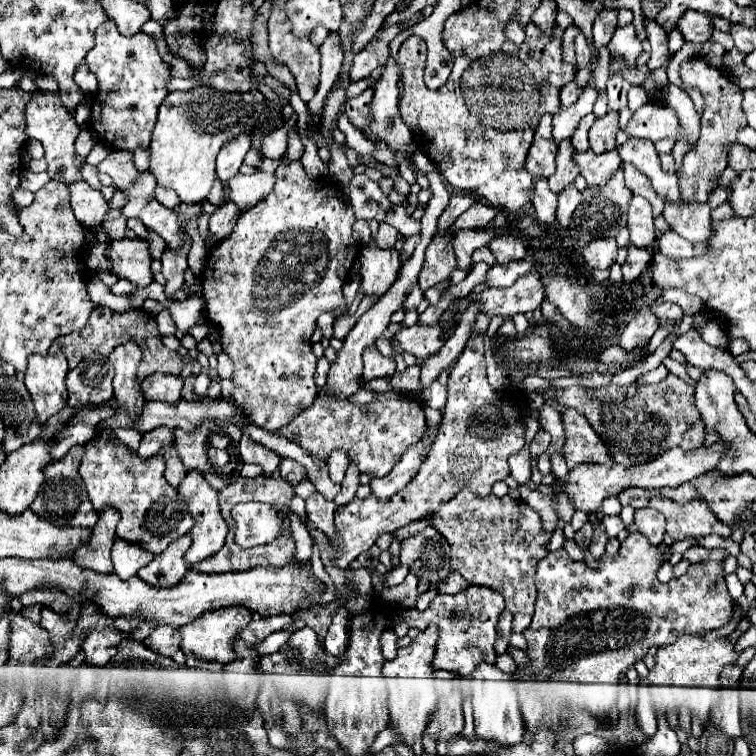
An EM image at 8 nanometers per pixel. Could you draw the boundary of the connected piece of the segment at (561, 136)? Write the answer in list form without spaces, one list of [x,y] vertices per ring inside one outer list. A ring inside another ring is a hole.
[[[586,86],[578,102],[566,110],[560,110],[554,116],[554,142],[560,144],[562,140],[570,140],[580,124],[580,120],[592,112],[596,102],[596,88]]]

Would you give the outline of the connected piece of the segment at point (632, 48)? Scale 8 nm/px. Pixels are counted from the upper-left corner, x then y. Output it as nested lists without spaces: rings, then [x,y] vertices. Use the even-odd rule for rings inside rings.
[[[630,24],[616,28],[616,32],[614,32],[608,48],[610,48],[612,56],[622,56],[626,60],[626,64],[634,66],[638,54],[642,52],[642,42],[636,38],[634,26]]]

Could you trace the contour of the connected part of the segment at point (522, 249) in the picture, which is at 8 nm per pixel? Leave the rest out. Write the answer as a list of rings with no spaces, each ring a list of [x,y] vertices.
[[[496,236],[490,242],[490,250],[496,256],[498,264],[508,264],[512,260],[524,260],[526,258],[526,246],[520,238],[514,236]]]

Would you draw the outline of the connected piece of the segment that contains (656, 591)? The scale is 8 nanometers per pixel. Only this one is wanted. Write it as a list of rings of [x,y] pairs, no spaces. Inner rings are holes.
[[[632,532],[622,542],[620,552],[616,556],[604,554],[600,558],[598,568],[590,568],[586,562],[572,560],[564,548],[548,552],[548,556],[538,562],[534,576],[538,588],[536,612],[532,624],[522,632],[522,636],[526,638],[528,664],[524,668],[516,668],[516,672],[510,674],[512,678],[526,678],[526,680],[516,680],[516,690],[522,700],[520,702],[522,714],[544,714],[544,720],[554,722],[554,732],[560,732],[566,740],[572,740],[572,722],[576,712],[586,712],[596,720],[604,718],[602,684],[584,684],[576,688],[574,682],[616,684],[618,674],[624,674],[630,666],[634,666],[636,660],[642,660],[650,646],[674,644],[676,636],[684,632],[704,636],[706,632],[722,628],[726,622],[730,622],[736,602],[730,598],[724,580],[726,574],[722,562],[726,556],[728,556],[726,550],[714,548],[710,550],[706,560],[690,564],[688,572],[682,578],[678,580],[674,578],[668,584],[662,584],[656,578],[656,570],[660,566],[658,558],[662,558],[662,552],[656,546],[652,546],[640,532]]]

